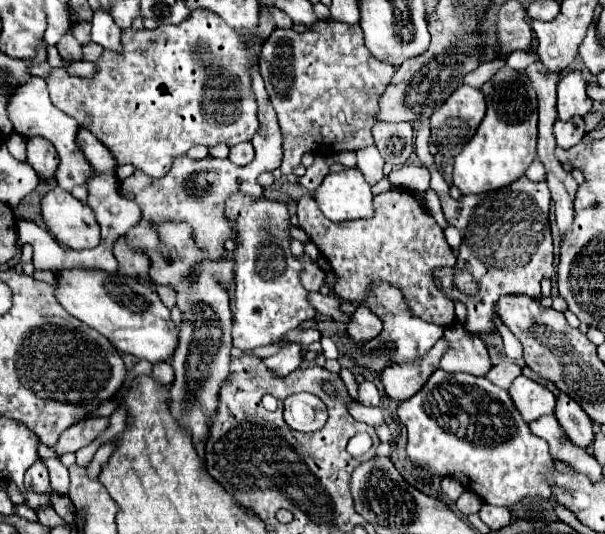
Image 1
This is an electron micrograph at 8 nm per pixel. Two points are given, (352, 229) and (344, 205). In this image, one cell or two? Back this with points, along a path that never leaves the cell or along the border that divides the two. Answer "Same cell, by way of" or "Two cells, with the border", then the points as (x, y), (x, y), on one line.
Two cells, with the border (312, 196), (317, 201), (319, 210), (329, 220), (336, 223), (372, 218), (374, 214), (374, 196)

